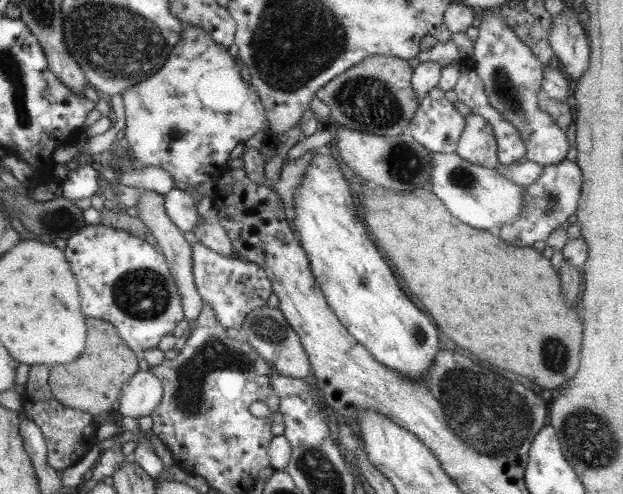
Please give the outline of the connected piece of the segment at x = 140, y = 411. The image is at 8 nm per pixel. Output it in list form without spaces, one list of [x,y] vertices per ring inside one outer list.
[[[137,370],[122,387],[119,412],[129,418],[149,416],[161,403],[164,391],[162,381],[150,370]]]

